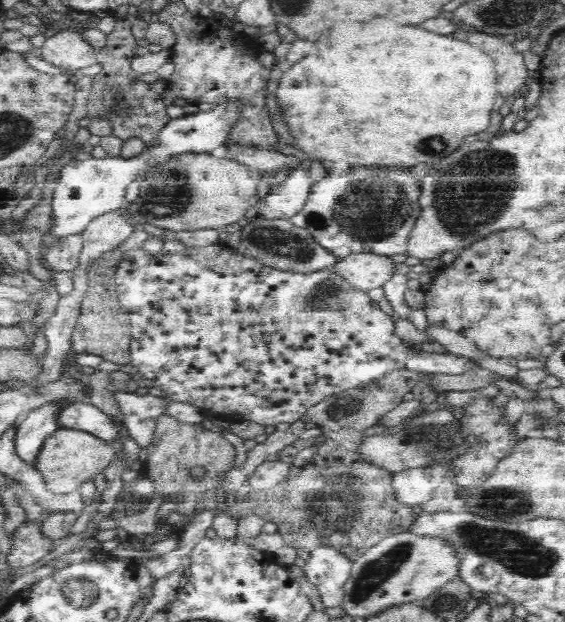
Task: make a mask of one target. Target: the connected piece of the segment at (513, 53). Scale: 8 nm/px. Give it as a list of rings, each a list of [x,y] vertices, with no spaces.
[[[461,28],[453,36],[471,42],[493,59],[498,88],[503,97],[511,100],[515,92],[525,90],[525,84],[531,80],[531,73],[523,63],[523,55],[512,44],[505,42],[503,37],[463,31]]]

